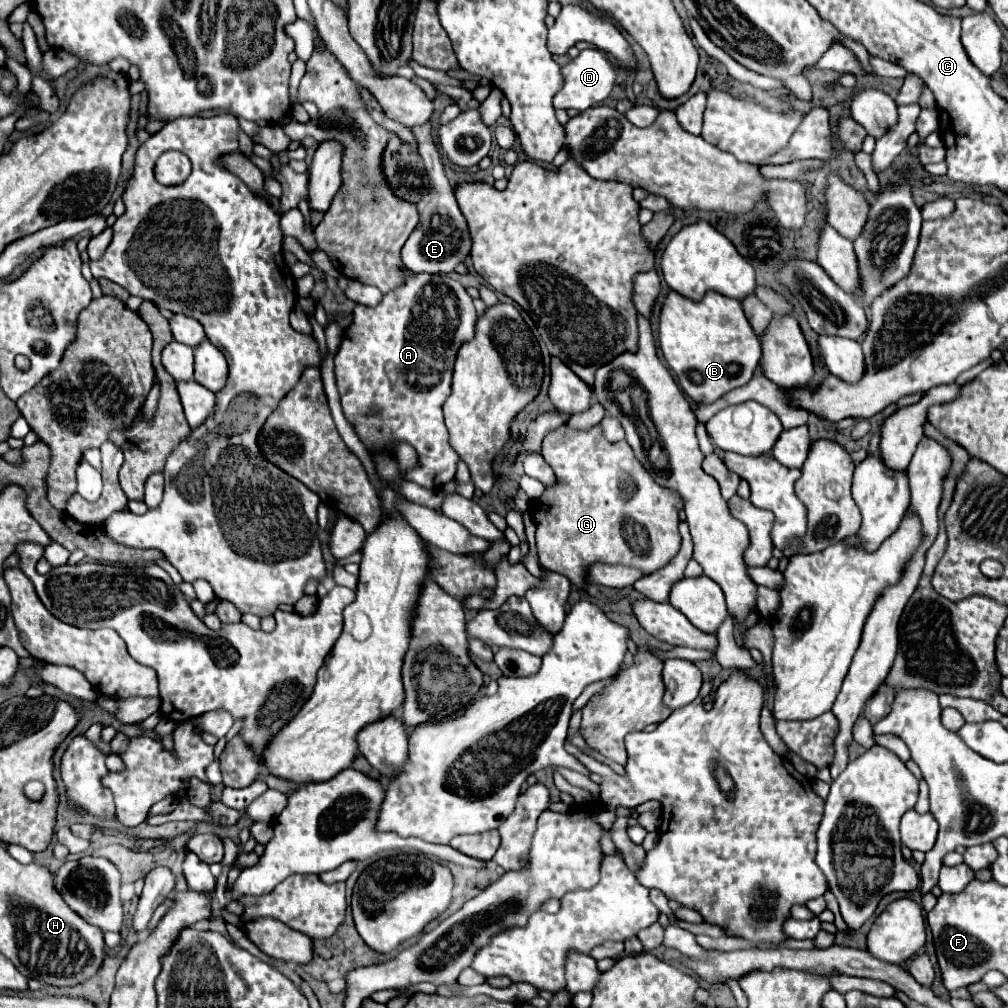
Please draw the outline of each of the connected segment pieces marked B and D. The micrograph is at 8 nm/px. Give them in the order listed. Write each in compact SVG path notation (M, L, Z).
M670 292L660 316L658 342L664 360L678 376L682 390L696 404L710 404L726 392L744 386L762 358L760 340L750 328L742 304L716 292L708 292L700 302Z
M582 50L570 64L562 68L564 72L564 86L556 92L554 96L554 108L574 108L574 110L584 110L588 106L596 106L598 102L606 100L612 88L616 86L618 74L620 74L620 64L608 58L602 50Z

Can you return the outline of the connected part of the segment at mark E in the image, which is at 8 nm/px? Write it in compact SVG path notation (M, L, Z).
M428 120L426 124L414 126L410 128L414 132L414 136L418 138L418 152L424 158L426 164L426 174L430 176L432 182L432 190L428 194L422 196L422 200L418 202L418 212L420 212L420 222L414 228L414 232L410 234L410 238L406 240L404 248L402 248L402 262L404 266L416 270L416 272L428 272L428 274L448 274L454 272L454 268L458 264L462 264L472 250L472 238L468 232L468 224L466 218L462 216L454 196L452 196L452 188L448 178L444 176L444 168L442 168L442 156L438 150L438 144L432 136L432 122Z

